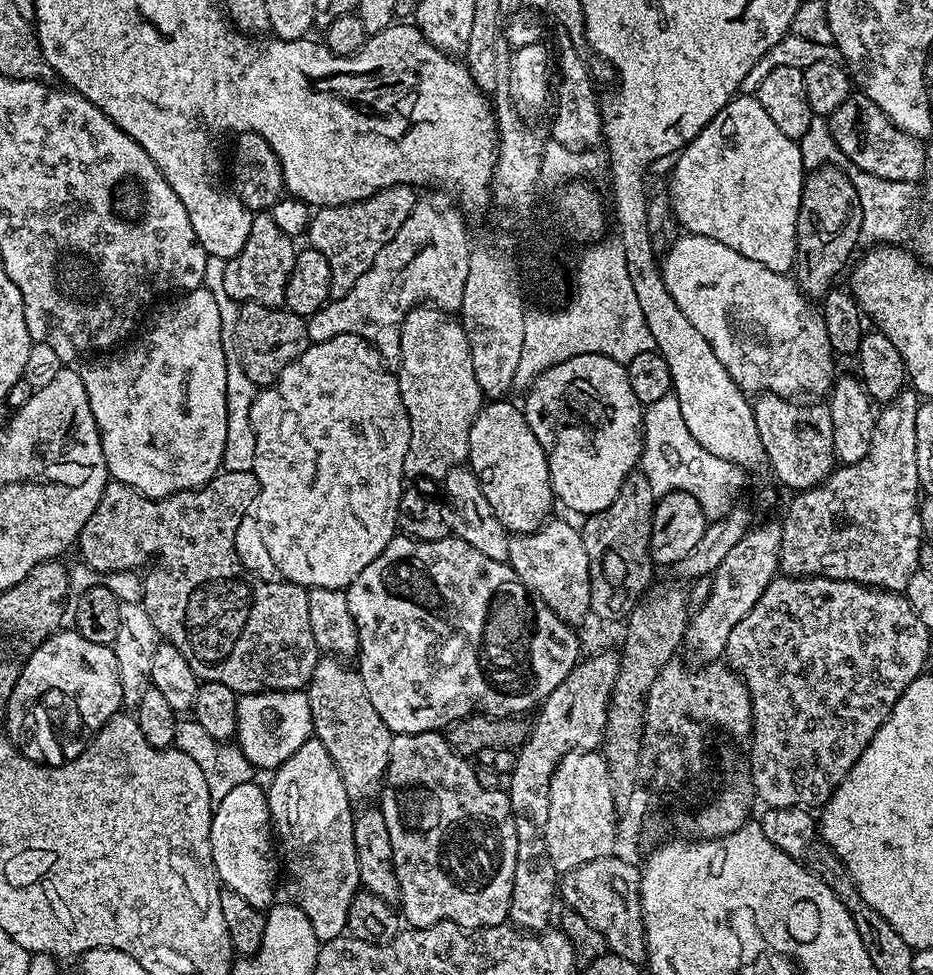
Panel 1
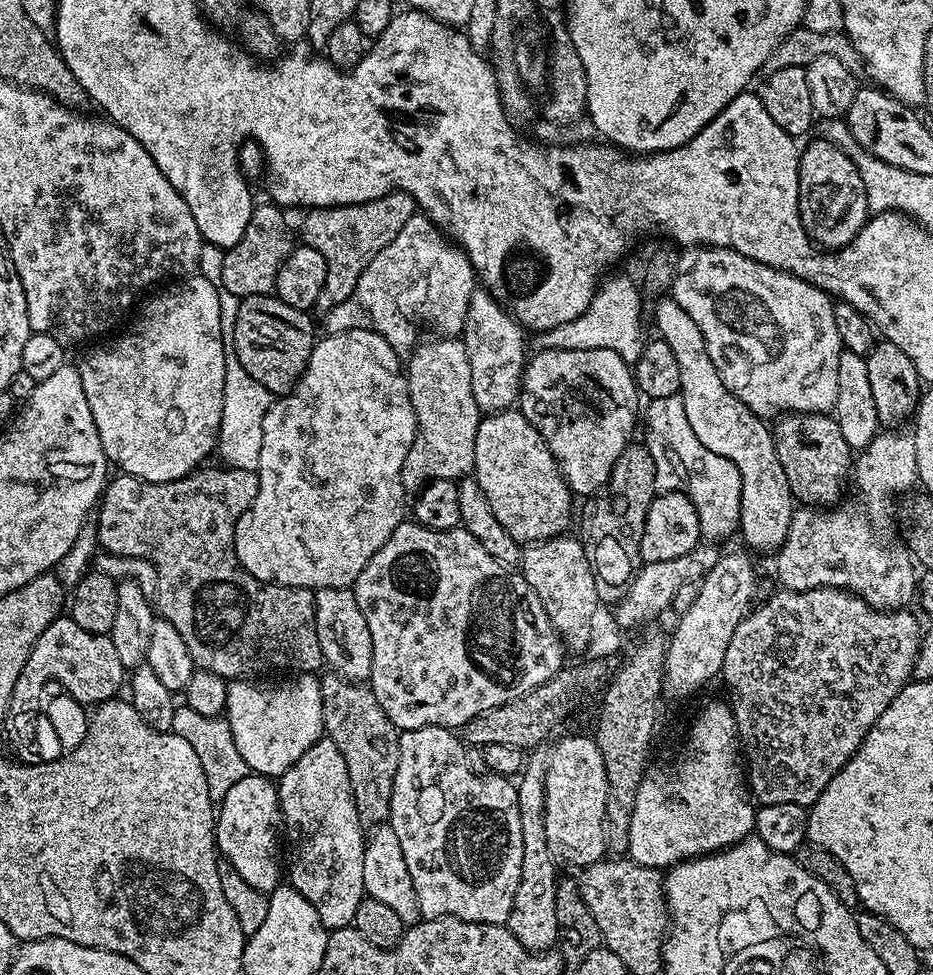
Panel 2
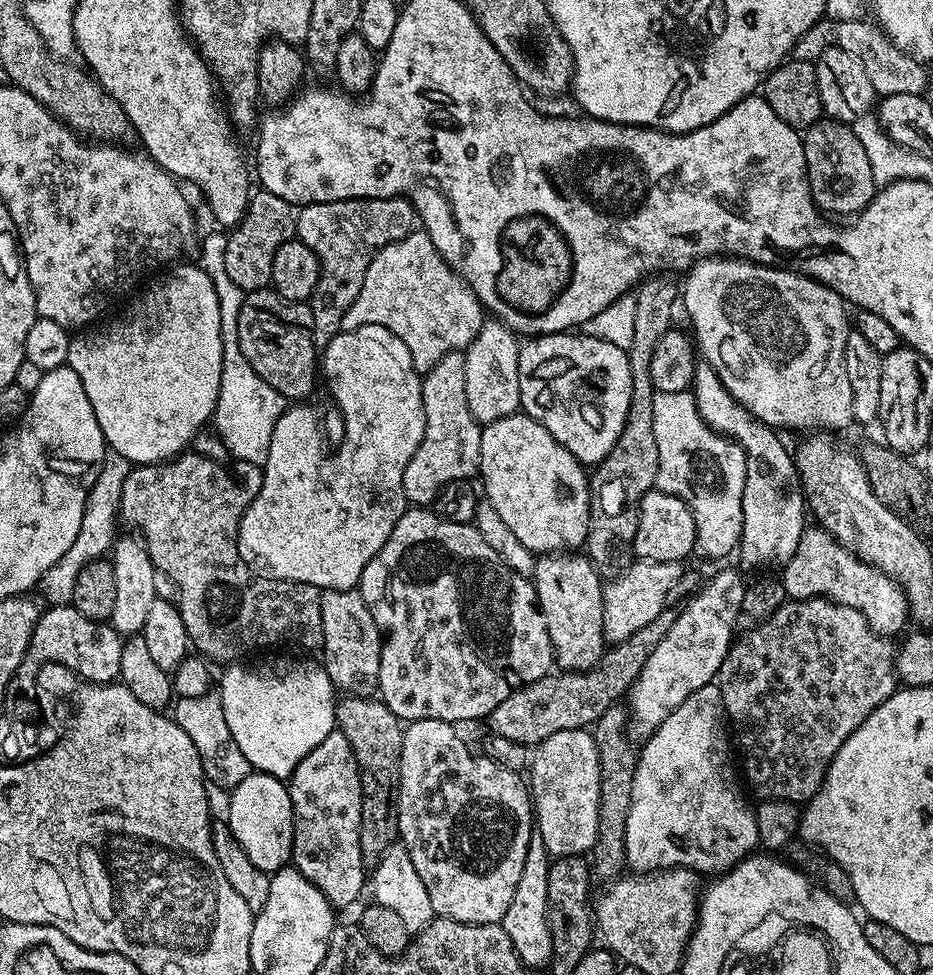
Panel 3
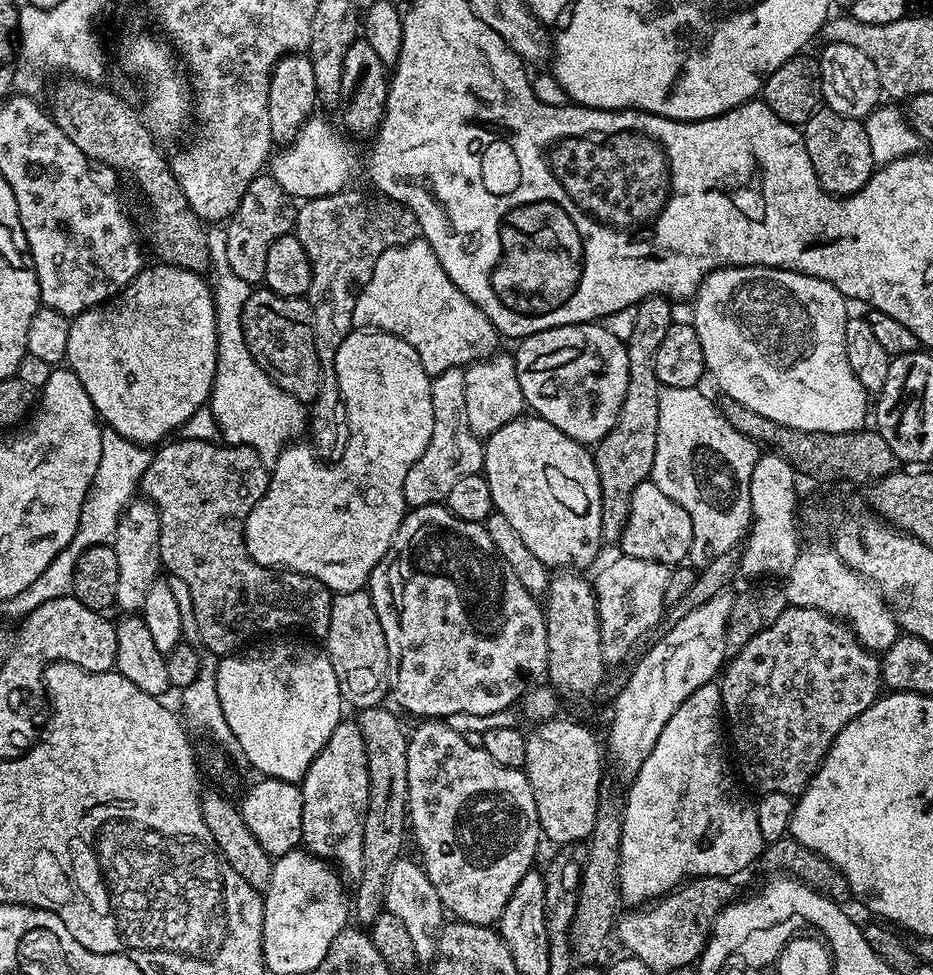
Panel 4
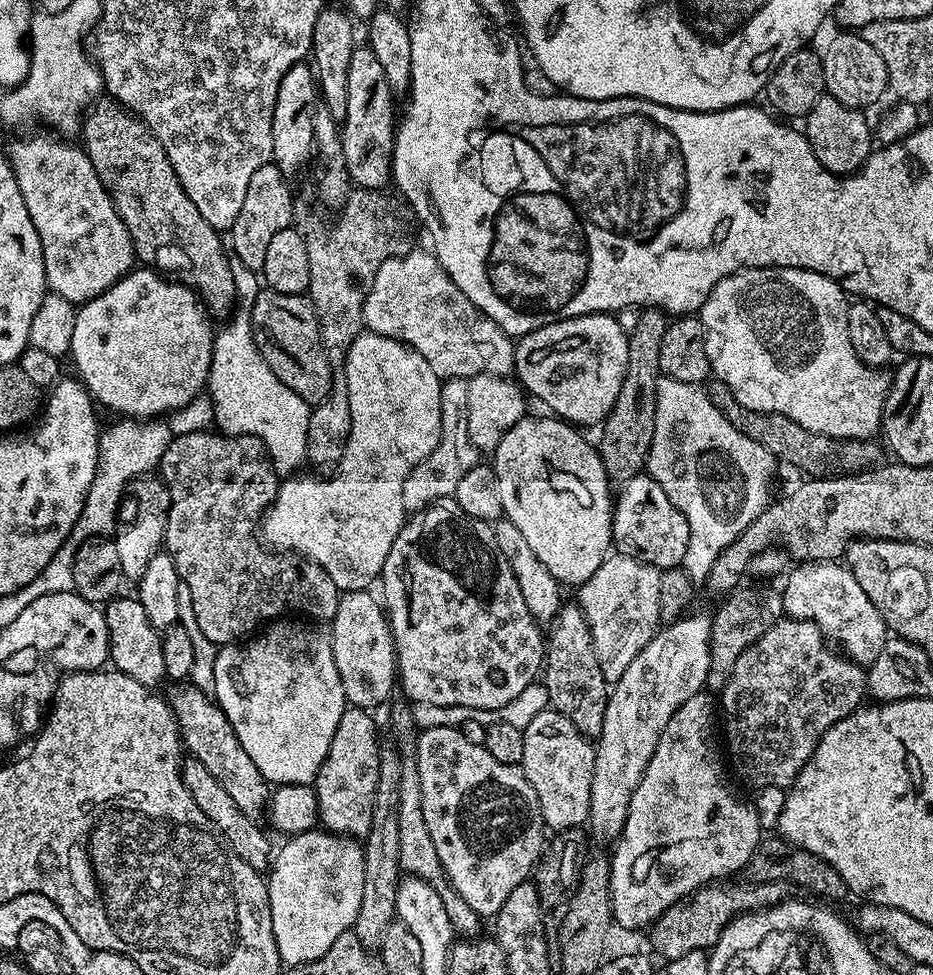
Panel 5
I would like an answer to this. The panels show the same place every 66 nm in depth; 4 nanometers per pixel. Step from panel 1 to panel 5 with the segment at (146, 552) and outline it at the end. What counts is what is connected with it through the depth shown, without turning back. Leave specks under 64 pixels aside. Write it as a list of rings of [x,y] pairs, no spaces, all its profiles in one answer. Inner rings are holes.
[[[211,431],[184,432],[181,436],[180,433],[173,435],[172,440],[166,446],[166,454],[162,454],[158,465],[159,475],[163,479],[164,487],[168,489],[168,529],[164,531],[163,547],[170,554],[170,558],[174,558],[174,566],[180,575],[180,582],[190,586],[194,604],[194,617],[198,620],[199,629],[206,634],[210,642],[217,646],[223,646],[237,643],[238,638],[251,637],[261,626],[281,618],[307,618],[312,622],[320,622],[316,620],[332,621],[338,611],[342,593],[338,586],[334,586],[330,574],[326,574],[326,570],[322,570],[322,566],[313,564],[303,558],[296,559],[291,555],[281,554],[279,551],[269,550],[258,535],[260,522],[264,519],[264,513],[268,511],[273,498],[276,497],[281,482],[276,465],[268,457],[266,446],[256,436],[226,436],[219,431]]]

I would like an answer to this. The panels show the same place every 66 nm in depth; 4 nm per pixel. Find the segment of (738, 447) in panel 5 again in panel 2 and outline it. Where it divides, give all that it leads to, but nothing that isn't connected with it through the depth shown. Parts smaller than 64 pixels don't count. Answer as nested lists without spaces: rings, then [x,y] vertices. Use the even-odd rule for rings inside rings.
[[[679,394],[670,398],[658,398],[647,405],[648,408],[648,453],[654,458],[656,467],[656,487],[660,492],[681,492],[694,502],[698,510],[700,535],[708,542],[721,542],[732,531],[741,527],[740,495],[742,482],[738,466],[714,450],[706,450],[698,442],[690,422],[686,418],[686,406]]]

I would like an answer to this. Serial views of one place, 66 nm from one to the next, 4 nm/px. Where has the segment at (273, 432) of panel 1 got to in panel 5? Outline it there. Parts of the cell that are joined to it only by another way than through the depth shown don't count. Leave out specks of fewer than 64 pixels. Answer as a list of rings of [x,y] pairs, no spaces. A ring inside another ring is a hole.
[[[365,331],[345,354],[344,376],[349,390],[352,425],[340,467],[327,478],[316,474],[292,474],[281,479],[276,497],[264,513],[258,529],[263,543],[269,549],[295,554],[322,566],[341,593],[371,589],[371,584],[381,579],[386,554],[390,554],[394,538],[398,538],[406,523],[402,486],[406,486],[410,470],[414,470],[414,466],[425,460],[434,446],[438,446],[442,430],[440,376],[430,370],[430,362],[426,362],[422,354],[401,340]]]

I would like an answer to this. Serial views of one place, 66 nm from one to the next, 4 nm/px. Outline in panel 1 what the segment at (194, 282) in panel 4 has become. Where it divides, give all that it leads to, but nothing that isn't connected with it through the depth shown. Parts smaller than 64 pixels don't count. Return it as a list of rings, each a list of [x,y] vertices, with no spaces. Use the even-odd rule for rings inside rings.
[[[201,286],[164,303],[159,305],[161,308],[157,310],[156,317],[149,322],[148,329],[144,333],[141,331],[131,341],[132,349],[125,356],[112,356],[104,361],[96,360],[89,368],[79,369],[82,386],[86,386],[86,398],[90,398],[90,410],[94,414],[94,422],[100,431],[102,454],[106,458],[109,477],[138,490],[143,496],[148,496],[152,500],[173,496],[175,492],[189,492],[192,488],[200,488],[206,482],[210,482],[217,472],[221,471],[226,450],[226,354],[224,353],[226,337],[222,334],[222,318],[218,318],[218,302],[214,302],[214,294],[210,294],[208,288]]]

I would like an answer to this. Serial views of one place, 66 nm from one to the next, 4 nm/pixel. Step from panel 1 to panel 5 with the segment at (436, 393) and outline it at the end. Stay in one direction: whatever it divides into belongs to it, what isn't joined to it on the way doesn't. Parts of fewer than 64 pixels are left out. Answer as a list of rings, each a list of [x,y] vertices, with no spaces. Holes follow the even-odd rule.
[[[445,380],[440,386],[440,405],[442,406],[442,430],[438,446],[410,470],[406,486],[402,486],[402,502],[408,514],[420,512],[426,506],[438,502],[438,498],[453,495],[459,480],[478,462],[477,448],[470,440],[467,429],[467,388],[466,380]]]

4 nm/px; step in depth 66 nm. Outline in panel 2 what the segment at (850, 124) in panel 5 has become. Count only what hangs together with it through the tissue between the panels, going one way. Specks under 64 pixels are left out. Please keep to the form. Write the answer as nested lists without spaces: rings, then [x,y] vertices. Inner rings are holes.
[[[817,138],[801,151],[799,162],[799,214],[813,241],[826,250],[851,244],[870,218],[864,182],[857,161],[839,145]]]

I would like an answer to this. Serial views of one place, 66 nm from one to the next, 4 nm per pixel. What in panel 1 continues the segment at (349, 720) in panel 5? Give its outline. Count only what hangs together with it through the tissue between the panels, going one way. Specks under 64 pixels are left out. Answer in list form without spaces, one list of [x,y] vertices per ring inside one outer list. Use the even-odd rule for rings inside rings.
[[[309,738],[271,776],[272,781],[266,784],[268,809],[282,853],[282,880],[288,883],[287,899],[296,904],[306,918],[310,918],[310,926],[314,926],[314,934],[320,941],[343,936],[348,927],[350,902],[361,891],[362,885],[354,842],[354,805],[346,794],[342,774],[338,774],[338,766],[334,766],[334,758],[330,758],[326,746],[322,746],[320,740]]]

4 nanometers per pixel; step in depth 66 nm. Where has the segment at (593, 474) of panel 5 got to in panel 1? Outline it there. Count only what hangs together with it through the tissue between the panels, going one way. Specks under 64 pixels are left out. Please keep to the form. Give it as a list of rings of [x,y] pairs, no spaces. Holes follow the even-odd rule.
[[[493,399],[485,403],[470,426],[470,450],[467,467],[478,478],[490,510],[502,522],[509,534],[533,532],[553,515],[552,483],[546,454],[538,446],[538,438],[530,430],[523,411],[507,399]]]

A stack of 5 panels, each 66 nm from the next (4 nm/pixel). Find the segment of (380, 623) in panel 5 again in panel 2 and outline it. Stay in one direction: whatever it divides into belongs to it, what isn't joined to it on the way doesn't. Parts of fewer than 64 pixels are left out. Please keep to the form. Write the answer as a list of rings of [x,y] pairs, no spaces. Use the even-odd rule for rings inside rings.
[[[324,587],[315,591],[315,630],[324,663],[335,675],[352,683],[367,681],[373,660],[372,643],[351,587]]]

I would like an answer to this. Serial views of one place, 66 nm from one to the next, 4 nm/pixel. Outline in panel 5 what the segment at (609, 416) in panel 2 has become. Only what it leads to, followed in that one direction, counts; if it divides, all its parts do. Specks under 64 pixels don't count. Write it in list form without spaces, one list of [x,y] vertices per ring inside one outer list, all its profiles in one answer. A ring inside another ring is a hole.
[[[595,312],[550,322],[515,341],[514,376],[529,397],[537,396],[551,415],[573,426],[607,420],[626,374],[628,334],[615,315]]]

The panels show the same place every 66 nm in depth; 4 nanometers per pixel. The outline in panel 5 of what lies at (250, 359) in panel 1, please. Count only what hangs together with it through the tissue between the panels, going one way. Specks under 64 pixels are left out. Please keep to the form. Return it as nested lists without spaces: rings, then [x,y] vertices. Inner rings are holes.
[[[261,290],[252,305],[252,340],[258,346],[266,366],[278,374],[298,398],[310,406],[324,401],[331,394],[332,368],[323,342],[320,340],[320,327],[312,301],[307,295],[282,294],[271,290]]]

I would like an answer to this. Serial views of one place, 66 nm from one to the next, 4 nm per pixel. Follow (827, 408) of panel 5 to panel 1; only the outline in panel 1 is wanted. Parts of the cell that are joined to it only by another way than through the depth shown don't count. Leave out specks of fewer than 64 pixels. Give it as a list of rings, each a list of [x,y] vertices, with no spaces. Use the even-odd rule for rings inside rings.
[[[677,235],[667,245],[665,252],[668,253],[662,256],[662,271],[670,298],[678,302],[678,310],[686,314],[698,334],[710,342],[710,350],[714,350],[718,362],[726,366],[726,374],[730,374],[730,378],[744,393],[772,392],[776,396],[789,398],[820,398],[831,389],[837,375],[837,361],[830,346],[830,338],[826,336],[826,322],[819,307],[800,291],[794,279],[783,272],[770,270],[762,266],[762,262],[754,262],[738,254],[738,250],[730,250],[730,246],[722,246],[722,242],[705,236]]]

